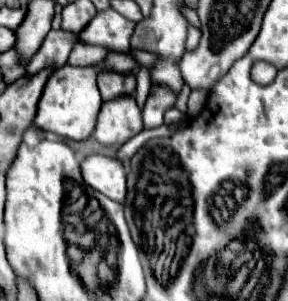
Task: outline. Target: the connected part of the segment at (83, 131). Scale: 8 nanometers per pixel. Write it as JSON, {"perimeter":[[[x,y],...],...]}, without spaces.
{"perimeter":[[[102,62],[96,67],[64,65],[60,69],[56,69],[56,75],[52,75],[48,79],[44,93],[38,101],[38,113],[34,117],[34,125],[42,131],[54,133],[64,139],[72,139],[72,141],[88,139],[94,133],[96,117],[98,117],[98,111],[102,105],[102,97],[100,97],[98,85],[96,85],[96,75],[103,69]]]}

